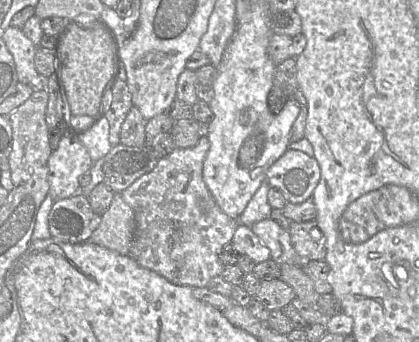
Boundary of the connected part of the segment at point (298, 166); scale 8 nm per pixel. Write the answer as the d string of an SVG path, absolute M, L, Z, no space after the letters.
M288 148L267 171L270 187L279 189L287 203L298 204L312 197L320 180L320 166L314 156Z

